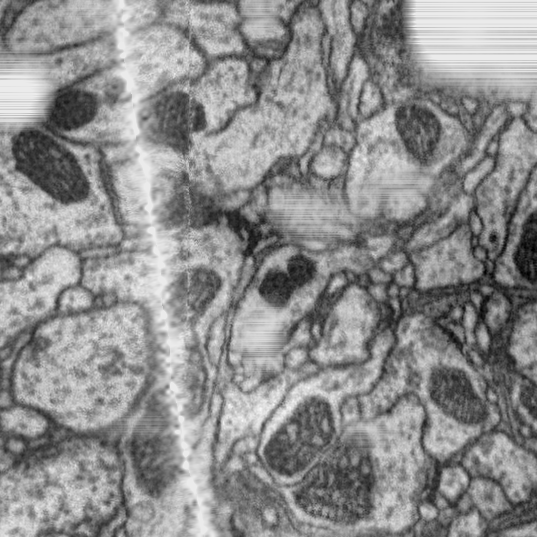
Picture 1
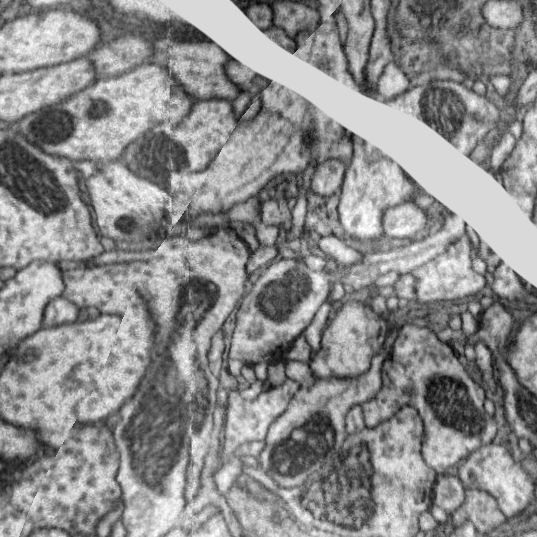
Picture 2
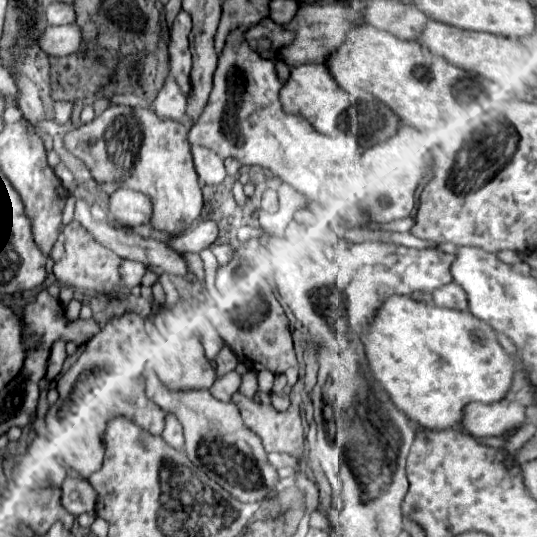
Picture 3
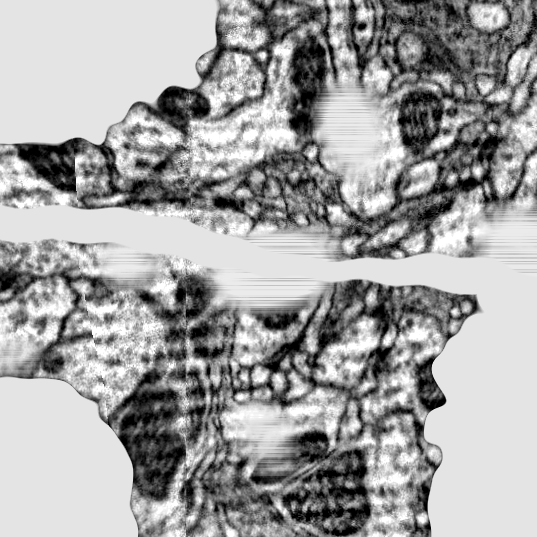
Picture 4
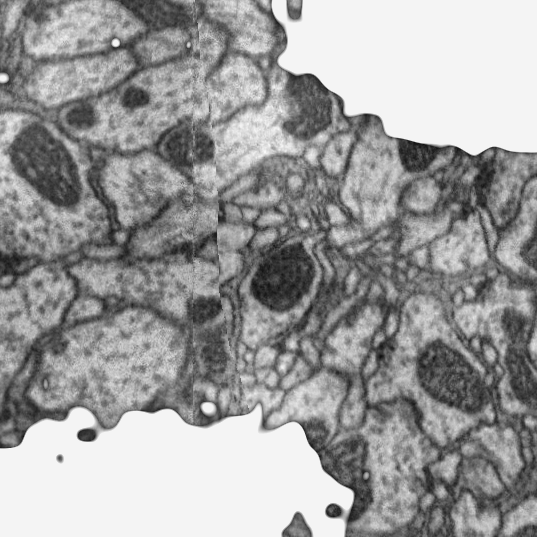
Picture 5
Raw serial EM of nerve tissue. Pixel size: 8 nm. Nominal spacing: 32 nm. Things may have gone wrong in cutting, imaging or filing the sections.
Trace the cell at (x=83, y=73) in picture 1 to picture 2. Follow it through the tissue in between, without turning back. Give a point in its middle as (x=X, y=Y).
(x=16, y=96)

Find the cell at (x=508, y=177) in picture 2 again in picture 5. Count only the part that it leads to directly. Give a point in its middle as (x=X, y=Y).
(x=501, y=187)

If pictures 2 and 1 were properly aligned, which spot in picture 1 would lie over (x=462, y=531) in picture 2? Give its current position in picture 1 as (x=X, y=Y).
(x=466, y=517)

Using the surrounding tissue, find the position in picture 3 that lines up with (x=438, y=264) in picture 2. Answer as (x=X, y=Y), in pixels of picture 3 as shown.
(x=101, y=253)

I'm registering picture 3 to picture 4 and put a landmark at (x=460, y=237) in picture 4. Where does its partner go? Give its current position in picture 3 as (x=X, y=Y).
(x=85, y=271)

